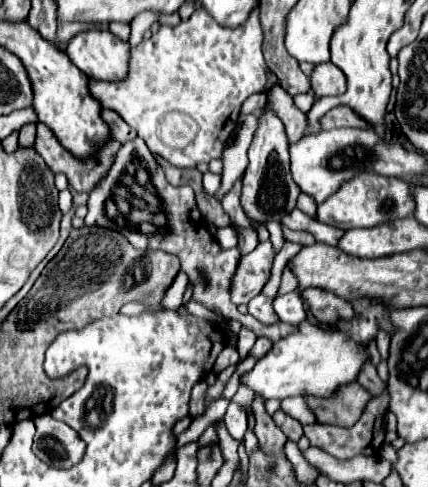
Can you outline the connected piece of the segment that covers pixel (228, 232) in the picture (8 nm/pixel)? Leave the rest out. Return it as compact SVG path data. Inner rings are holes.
M230 226L218 229L215 240L223 249L231 249L238 243L237 233Z

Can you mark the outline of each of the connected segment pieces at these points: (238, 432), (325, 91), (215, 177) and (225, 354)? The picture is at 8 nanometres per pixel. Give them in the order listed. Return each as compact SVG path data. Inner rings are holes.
M231 402L229 408L227 408L227 412L225 412L225 416L223 416L223 422L225 422L225 426L229 428L229 434L231 434L235 440L241 442L241 440L243 440L243 434L245 434L245 430L247 430L247 416L245 416L243 408L241 408L239 404Z
M331 62L315 66L311 74L311 88L317 98L339 96L345 92L345 74Z
M213 172L203 174L203 192L205 194L215 194L219 186L221 186L221 176L219 174L213 174Z
M227 344L227 346L223 348L223 352L217 356L213 370L215 370L215 372L223 372L225 368L229 368L229 366L233 366L233 364L237 364L237 362L239 362L237 350L233 350L233 348Z

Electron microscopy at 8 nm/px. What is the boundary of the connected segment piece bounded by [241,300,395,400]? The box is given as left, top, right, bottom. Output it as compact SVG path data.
M351 300L351 306L355 316L351 320L337 320L335 330L323 330L309 320L301 322L297 332L275 342L273 348L255 364L251 372L243 374L241 380L263 398L333 398L341 386L355 382L361 366L371 360L367 346L371 340L377 340L379 330L385 330L387 334L395 332L389 320L389 312L379 300Z

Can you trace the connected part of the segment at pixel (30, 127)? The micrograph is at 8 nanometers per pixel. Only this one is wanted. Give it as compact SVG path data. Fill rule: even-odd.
M27 124L19 132L19 148L31 148L35 142L35 124Z

